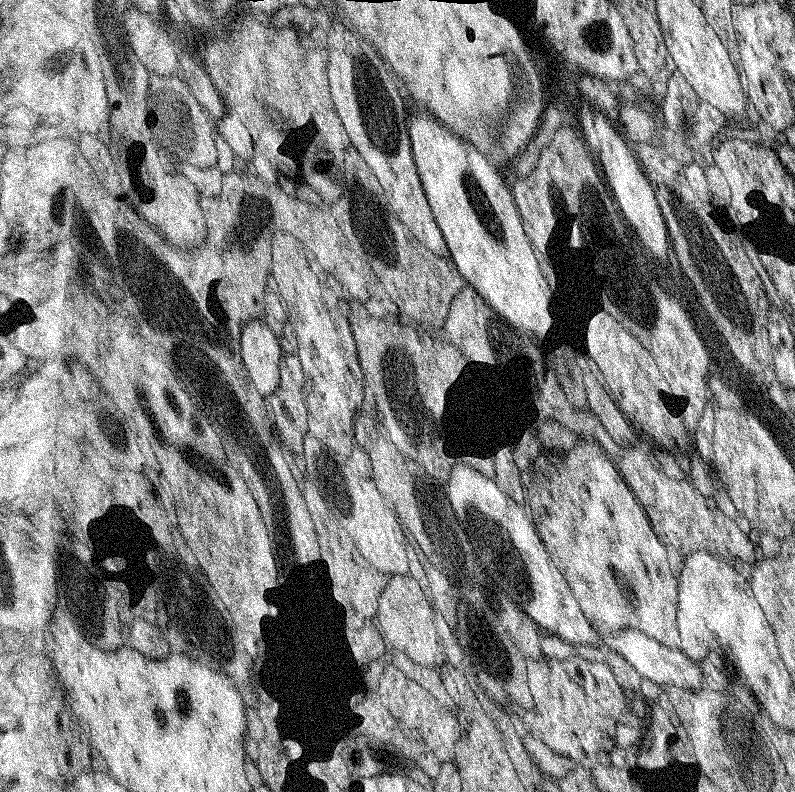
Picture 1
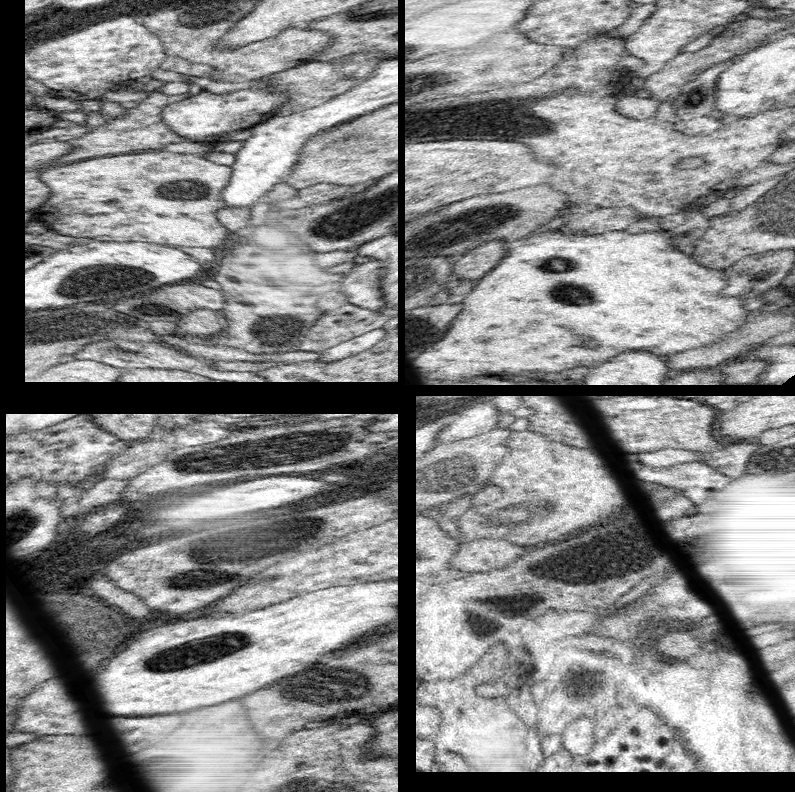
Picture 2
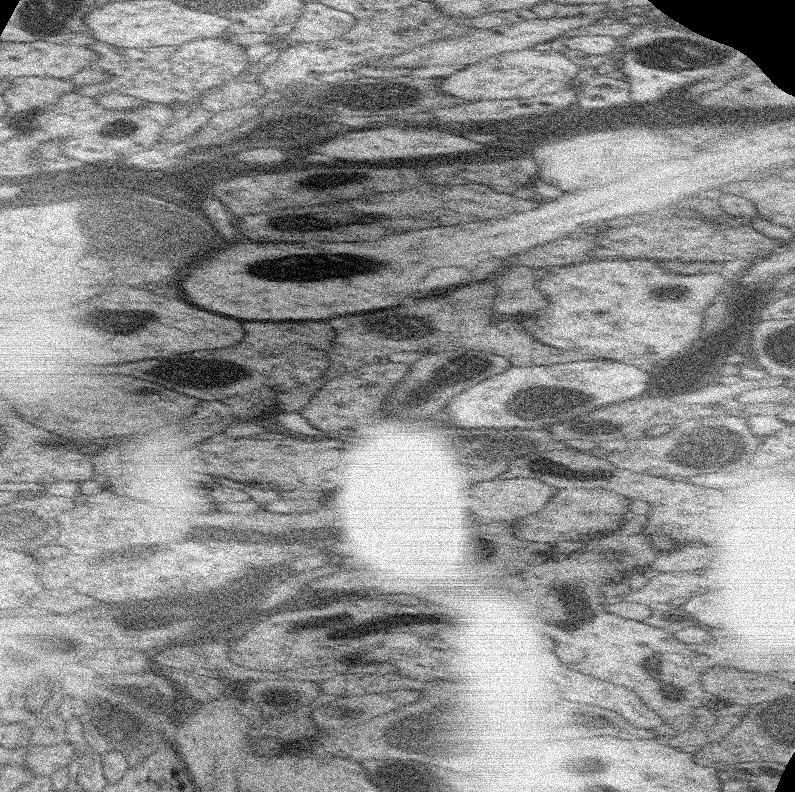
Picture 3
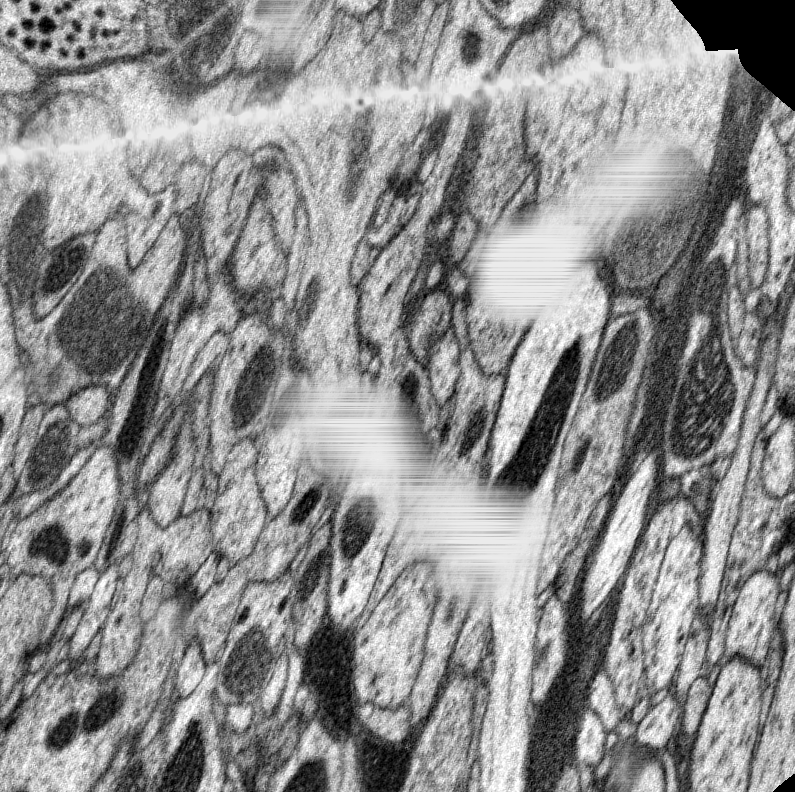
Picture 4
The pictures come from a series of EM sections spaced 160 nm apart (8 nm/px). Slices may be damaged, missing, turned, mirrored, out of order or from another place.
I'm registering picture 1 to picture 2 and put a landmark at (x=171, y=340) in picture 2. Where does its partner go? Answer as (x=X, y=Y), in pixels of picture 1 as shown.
(x=476, y=632)

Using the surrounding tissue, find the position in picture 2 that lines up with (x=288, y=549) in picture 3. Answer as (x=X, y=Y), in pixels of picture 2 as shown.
(x=668, y=503)

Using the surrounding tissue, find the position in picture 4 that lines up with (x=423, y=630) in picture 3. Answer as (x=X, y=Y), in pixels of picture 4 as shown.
(x=190, y=319)

